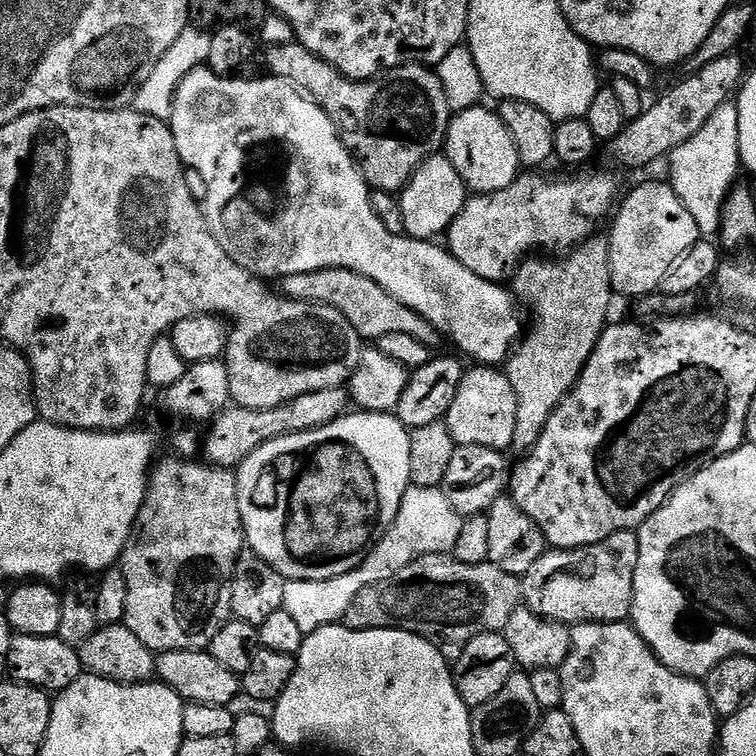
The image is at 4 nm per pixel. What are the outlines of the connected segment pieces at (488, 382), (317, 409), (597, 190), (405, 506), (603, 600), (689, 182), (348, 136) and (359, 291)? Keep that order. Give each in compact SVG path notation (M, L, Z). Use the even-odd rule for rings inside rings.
M496 366L469 367L462 378L462 386L458 386L446 423L457 446L511 449L514 430L518 426L518 398L514 394L514 386L510 386L507 371Z
M347 387L313 390L310 394L296 396L277 408L258 410L229 406L207 425L208 437L202 440L203 459L217 468L239 469L240 463L250 458L250 454L254 454L254 450L258 450L266 442L326 426L345 415L349 408L350 392Z
M532 170L517 176L509 188L487 194L469 195L458 218L454 218L446 233L448 251L454 258L458 258L458 262L466 266L466 270L474 270L478 278L504 282L504 279L507 281L526 258L539 253L536 252L539 248L545 248L548 251L545 253L548 254L564 254L578 247L585 240L597 235L599 228L596 227L613 215L618 197L621 195L620 184L616 181L614 173L588 171L592 170L577 171L580 172L577 176L540 176L544 174Z
M410 486L402 498L402 506L390 530L386 530L384 537L358 567L325 580L287 581L283 607L297 620L298 626L306 634L319 628L339 625L346 610L350 610L350 602L354 602L354 598L358 598L358 594L362 594L366 586L374 586L374 582L386 582L386 578L394 578L398 570L410 566L410 562L423 556L434 552L451 553L458 542L458 534L462 534L463 525L464 520L443 490Z
M632 530L615 532L610 538L606 538L602 542L591 544L585 548L561 548L559 550L549 550L545 552L542 558L538 558L538 562L534 562L534 566L530 566L530 570L522 578L522 600L527 607L533 608L540 616L544 616L548 620L558 620L569 626L586 624L589 622L624 622L629 619L632 611L632 599L634 598L634 570L637 566L638 535Z
M729 102L718 106L718 110L714 110L714 114L710 114L710 122L706 122L706 126L702 126L702 130L698 130L698 134L694 134L694 138L690 138L690 142L682 142L682 146L678 146L671 152L671 160L672 165L669 166L668 172L672 175L670 183L674 194L678 194L682 206L686 206L686 210L690 210L690 218L694 218L701 237L715 237L720 230L726 198L733 188L737 187L736 175L742 172L740 143L738 142L738 110L735 103Z
M298 42L283 44L277 48L269 47L267 51L267 71L273 76L280 76L283 80L290 81L311 96L320 105L321 110L336 123L344 145L359 164L360 171L368 181L369 189L399 193L408 179L415 174L416 167L426 158L437 155L445 147L448 127L454 113L446 98L442 82L431 67L413 62L404 64L400 68L391 68L384 75L376 76L372 80L351 80L343 76L337 68L303 48Z
M323 268L312 273L285 276L282 285L283 295L291 300L334 306L334 310L341 312L365 341L379 342L386 334L410 334L412 338L418 338L420 342L429 346L436 346L436 343L442 340L441 333L422 314L398 302L394 294L382 290L382 286L366 278L366 274L358 274L345 268Z

